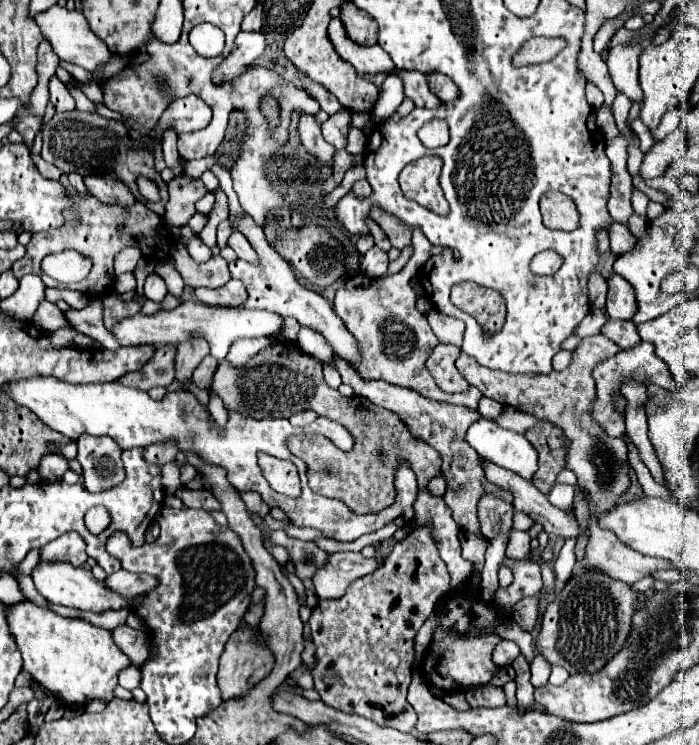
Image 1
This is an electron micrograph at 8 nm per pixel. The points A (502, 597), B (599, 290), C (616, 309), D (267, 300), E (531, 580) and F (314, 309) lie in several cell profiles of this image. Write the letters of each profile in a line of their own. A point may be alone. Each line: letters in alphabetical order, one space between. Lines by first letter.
A E
B
C
D F

